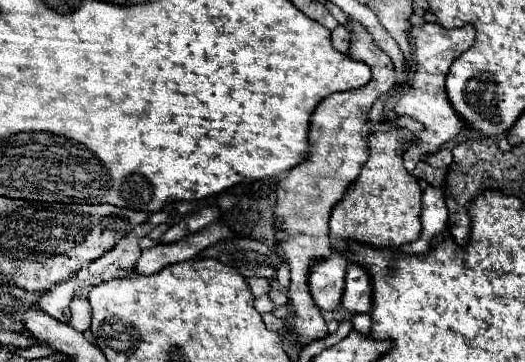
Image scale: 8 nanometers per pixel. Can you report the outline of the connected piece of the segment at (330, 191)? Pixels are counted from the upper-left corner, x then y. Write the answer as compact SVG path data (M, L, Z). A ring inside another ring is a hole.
M347 16L347 20L349 20L347 30L351 36L349 56L353 60L363 60L367 66L371 66L373 78L369 80L369 84L365 84L361 88L343 92L343 96L339 96L339 92L335 92L333 96L327 96L317 106L317 110L313 112L313 118L311 118L309 158L305 162L301 162L299 166L295 166L289 172L289 176L285 176L279 182L279 188L277 188L277 206L275 206L277 220L275 222L279 228L289 232L289 238L279 244L277 252L279 252L281 260L287 258L287 262L291 266L289 296L291 296L291 304L293 304L291 310L295 314L295 320L291 320L291 326L299 334L301 344L323 338L327 334L325 320L323 320L319 308L313 304L313 298L309 294L309 286L307 286L307 274L311 268L309 264L313 264L319 258L329 256L329 252L331 252L331 242L329 242L331 210L343 198L347 184L351 184L359 176L359 170L363 168L363 162L369 156L367 136L371 134L371 128L367 124L367 114L369 114L373 102L381 94L389 92L397 82L397 74L393 72L393 60L389 60L389 56L385 56L385 52L381 52L377 48L373 36L369 36L365 32L365 28L359 28L361 24L357 24L357 20L353 20L351 16Z

